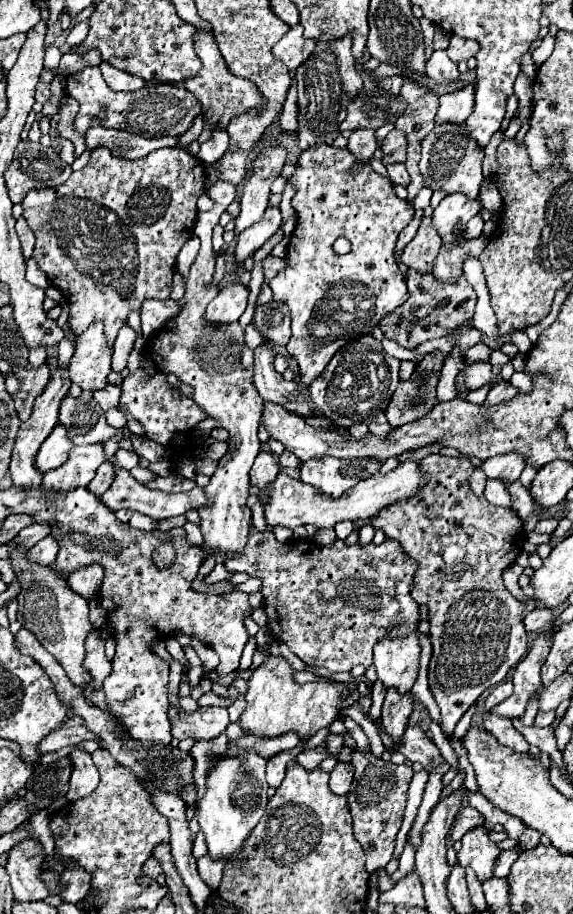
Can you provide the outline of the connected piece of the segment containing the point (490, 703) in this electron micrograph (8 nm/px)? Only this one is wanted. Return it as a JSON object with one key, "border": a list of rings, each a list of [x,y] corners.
{"border":[[[499,682],[495,688],[491,688],[491,692],[485,698],[485,710],[491,710],[495,704],[503,702],[505,698],[509,698],[513,692],[513,684],[511,682]]]}

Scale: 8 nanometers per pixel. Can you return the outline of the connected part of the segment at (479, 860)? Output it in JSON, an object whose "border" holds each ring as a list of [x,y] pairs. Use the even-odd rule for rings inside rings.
{"border":[[[485,826],[479,830],[467,832],[463,838],[463,848],[457,852],[459,864],[465,868],[471,868],[477,874],[479,882],[487,882],[493,878],[493,870],[499,860],[499,846],[489,840]]]}

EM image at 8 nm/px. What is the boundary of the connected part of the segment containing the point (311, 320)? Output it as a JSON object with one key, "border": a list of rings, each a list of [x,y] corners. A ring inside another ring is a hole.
{"border":[[[327,144],[311,146],[309,150],[301,152],[299,166],[289,178],[289,182],[295,186],[293,208],[299,214],[299,220],[287,248],[289,266],[277,274],[269,286],[273,290],[273,300],[285,304],[291,312],[293,336],[285,348],[297,360],[301,384],[305,388],[317,378],[317,374],[321,374],[321,370],[325,370],[329,358],[333,358],[333,354],[345,346],[345,342],[361,334],[371,334],[381,318],[401,306],[407,298],[407,282],[395,262],[395,244],[401,230],[415,218],[415,208],[409,204],[409,200],[397,198],[393,194],[391,180],[373,172],[369,164],[365,164],[357,176],[349,176],[353,162],[355,158],[347,148],[339,150]],[[339,236],[345,236],[351,242],[351,252],[345,256],[337,256],[331,248]]]}

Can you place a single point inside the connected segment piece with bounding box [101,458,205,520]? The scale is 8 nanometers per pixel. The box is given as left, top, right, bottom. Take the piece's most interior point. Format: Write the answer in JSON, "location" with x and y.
{"location":[126,493]}

